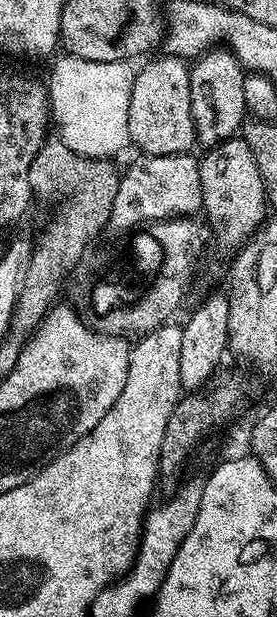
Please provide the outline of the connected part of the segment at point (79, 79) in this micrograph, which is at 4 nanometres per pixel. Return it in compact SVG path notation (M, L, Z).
M69 55L54 65L48 80L48 92L52 98L52 121L58 125L57 136L72 151L85 157L113 158L113 153L121 151L125 145L131 144L128 131L128 99L132 99L135 70L130 61L117 61L116 63L96 63L92 59L80 59Z

